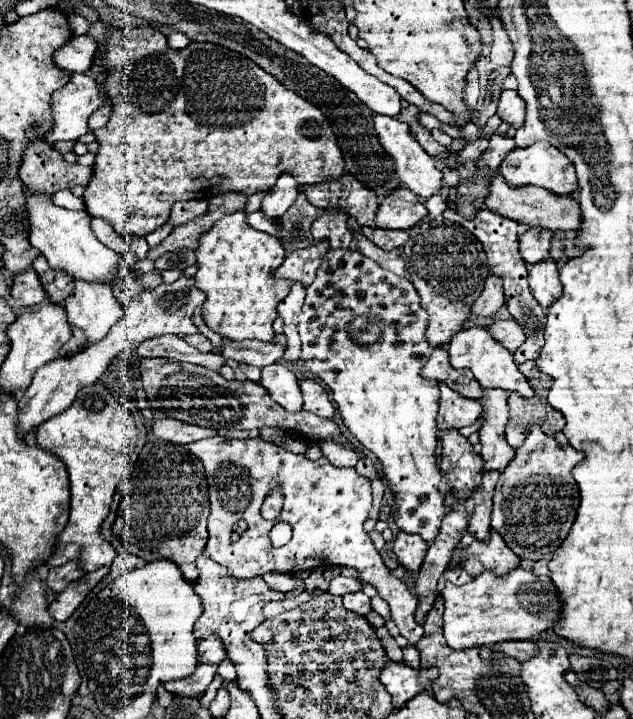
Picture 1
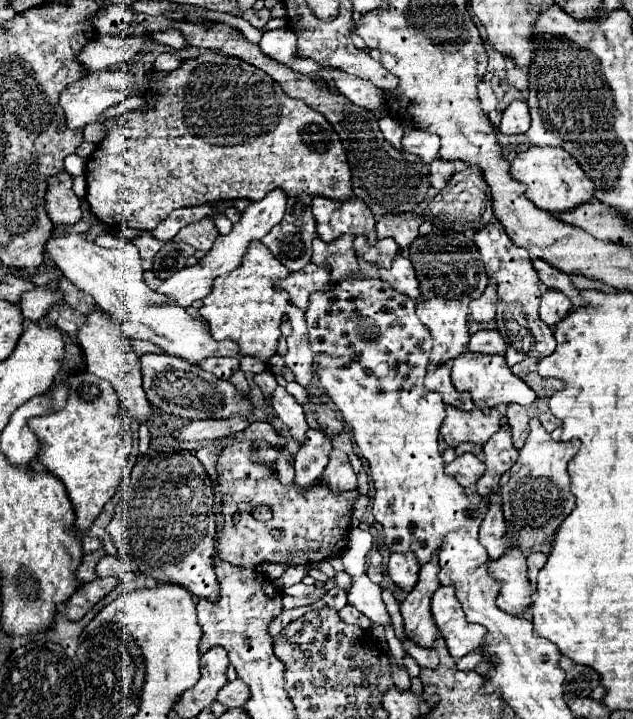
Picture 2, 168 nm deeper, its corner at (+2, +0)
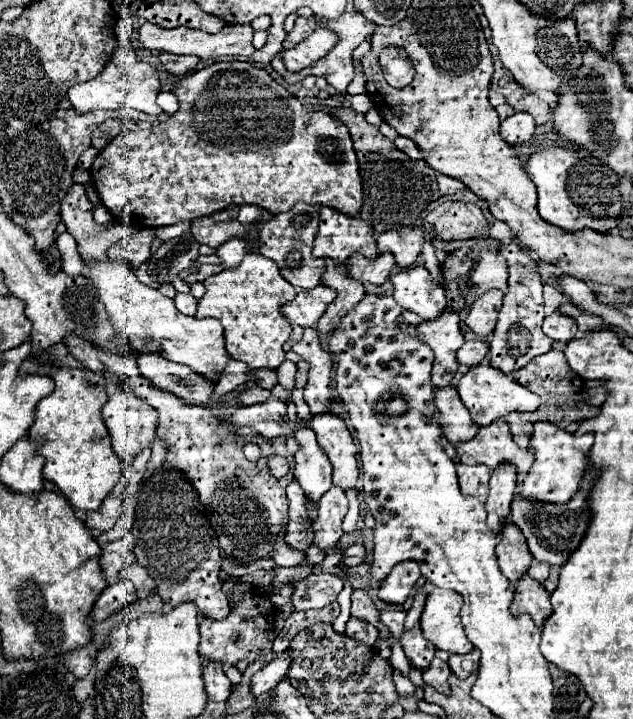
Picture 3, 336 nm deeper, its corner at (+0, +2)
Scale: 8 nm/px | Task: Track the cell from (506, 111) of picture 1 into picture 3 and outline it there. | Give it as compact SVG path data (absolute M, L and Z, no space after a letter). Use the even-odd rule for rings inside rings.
M516 112L514 116L502 120L502 124L500 124L500 134L510 146L528 142L532 138L534 130L536 130L534 118L526 112Z

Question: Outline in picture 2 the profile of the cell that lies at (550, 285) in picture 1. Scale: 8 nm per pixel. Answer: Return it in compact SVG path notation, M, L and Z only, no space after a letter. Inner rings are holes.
M548 288L542 294L542 302L540 302L540 318L548 324L554 326L558 322L558 318L564 318L564 314L572 310L572 302L566 294L562 294L560 290L552 290Z

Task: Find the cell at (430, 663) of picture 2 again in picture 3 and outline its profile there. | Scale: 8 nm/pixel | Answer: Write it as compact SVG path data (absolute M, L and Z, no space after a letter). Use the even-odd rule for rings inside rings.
M434 658L430 668L424 672L424 682L428 686L432 686L434 690L442 692L444 696L450 696L450 686L448 686L448 676L450 676L450 668L446 662L442 662L440 658Z

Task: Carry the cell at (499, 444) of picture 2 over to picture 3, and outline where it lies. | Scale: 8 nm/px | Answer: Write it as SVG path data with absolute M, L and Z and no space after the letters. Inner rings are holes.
M502 464L502 468L494 468L490 476L490 492L486 500L488 526L494 534L502 534L502 526L510 518L510 502L516 488L516 472L512 464Z

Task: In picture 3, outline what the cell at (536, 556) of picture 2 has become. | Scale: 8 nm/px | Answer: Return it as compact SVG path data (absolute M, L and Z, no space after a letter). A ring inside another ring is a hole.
M534 562L530 566L530 572L528 572L528 576L534 578L538 584L544 584L544 580L546 580L548 574L550 574L550 566L548 564L538 564L538 562Z

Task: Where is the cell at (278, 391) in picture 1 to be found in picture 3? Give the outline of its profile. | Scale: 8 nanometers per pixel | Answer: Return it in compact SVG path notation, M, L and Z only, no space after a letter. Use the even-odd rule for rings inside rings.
M300 428L294 436L300 444L300 452L294 456L294 478L302 486L304 496L318 506L322 492L328 492L332 486L332 468L326 460L326 454L318 448L316 436L310 428Z

